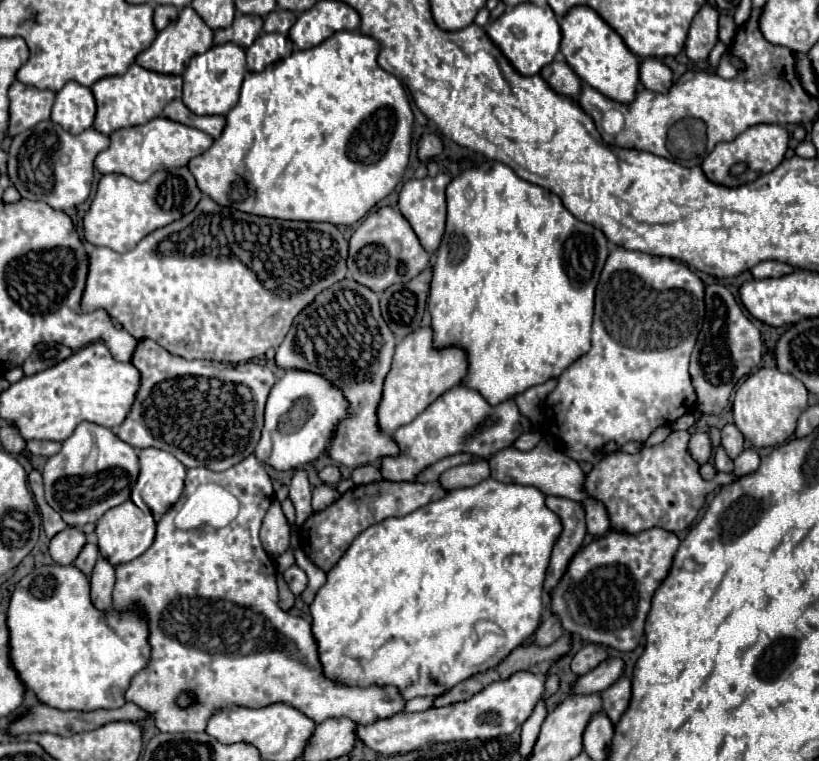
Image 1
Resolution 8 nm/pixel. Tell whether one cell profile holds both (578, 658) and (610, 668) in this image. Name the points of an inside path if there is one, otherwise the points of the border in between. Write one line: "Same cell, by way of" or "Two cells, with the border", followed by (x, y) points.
Two cells, with the border (578, 676), (589, 673), (589, 671), (595, 669), (597, 665), (600, 665), (608, 657)

